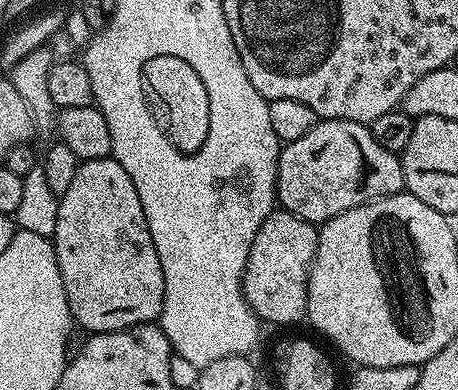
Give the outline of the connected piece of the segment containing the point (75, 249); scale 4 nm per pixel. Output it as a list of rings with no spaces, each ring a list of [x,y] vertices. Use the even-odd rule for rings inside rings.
[[[113,157],[79,162],[76,178],[72,180],[68,193],[58,200],[52,242],[60,265],[60,277],[64,281],[64,293],[68,297],[70,317],[79,328],[90,333],[123,331],[125,327],[153,323],[161,316],[164,269],[160,269],[160,257],[156,257],[156,245],[152,245],[152,233],[148,233],[140,193],[136,193],[132,177],[120,169]]]

